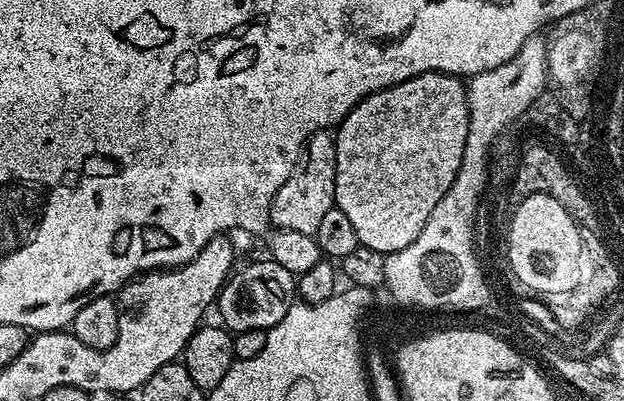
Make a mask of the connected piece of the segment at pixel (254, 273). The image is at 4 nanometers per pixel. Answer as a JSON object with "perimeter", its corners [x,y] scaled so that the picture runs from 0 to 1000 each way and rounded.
{"perimeter":[[[434,643],[410,648],[405,658],[394,661],[386,678],[373,676],[343,761],[345,776],[353,776],[351,805],[373,833],[394,823],[428,828],[446,803],[452,803],[452,793],[458,793],[458,773],[465,773],[476,746],[474,701],[476,691],[458,673],[458,663]]]}

